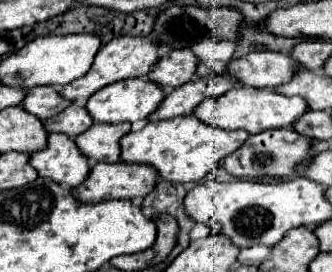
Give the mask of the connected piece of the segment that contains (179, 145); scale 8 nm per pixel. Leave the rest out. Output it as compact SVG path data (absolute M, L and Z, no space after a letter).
M194 113L180 115L172 119L158 119L148 121L144 129L130 131L120 139L122 147L122 161L126 163L148 163L154 165L162 179L186 183L186 181L200 181L206 177L218 161L234 153L240 145L244 145L244 139L248 139L248 131L222 131L214 125L202 123Z

